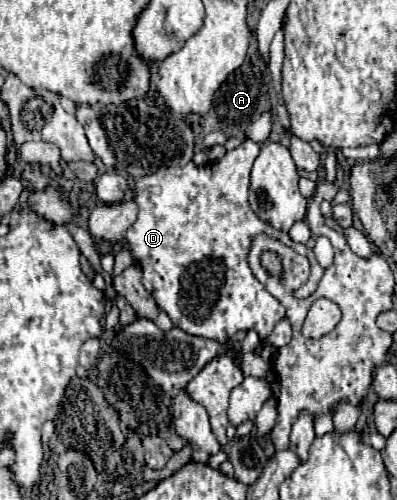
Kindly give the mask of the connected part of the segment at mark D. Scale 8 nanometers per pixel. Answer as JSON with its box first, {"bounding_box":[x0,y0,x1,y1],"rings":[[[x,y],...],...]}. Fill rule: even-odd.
{"bounding_box":[126,140,324,364],"rings":[[[244,140],[238,148],[226,152],[226,156],[218,162],[210,162],[206,166],[196,166],[194,162],[188,162],[186,166],[158,170],[156,174],[140,178],[136,182],[136,202],[140,208],[138,220],[126,230],[126,240],[134,260],[140,264],[144,272],[142,278],[144,288],[154,296],[158,308],[166,310],[174,326],[186,330],[188,334],[218,340],[222,344],[238,330],[254,330],[262,342],[262,356],[270,364],[278,348],[268,344],[266,340],[272,334],[276,322],[284,318],[284,306],[278,304],[278,300],[272,298],[264,290],[264,286],[260,286],[260,282],[252,276],[246,264],[246,254],[250,250],[252,238],[260,232],[266,232],[272,238],[280,240],[282,244],[292,246],[296,252],[304,254],[312,266],[310,280],[306,282],[306,286],[318,286],[324,268],[318,264],[314,252],[308,246],[292,242],[284,230],[268,226],[252,212],[248,204],[248,186],[250,186],[250,168],[258,152],[260,144]]]}

